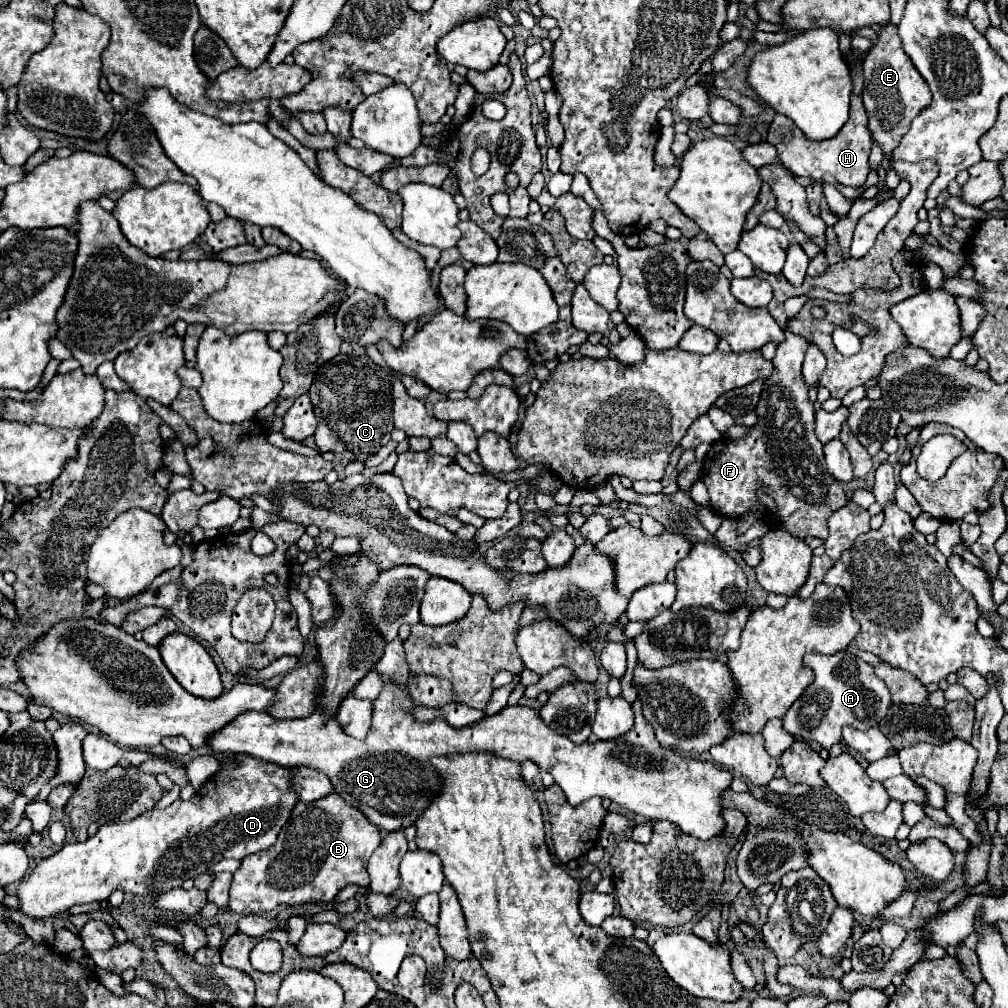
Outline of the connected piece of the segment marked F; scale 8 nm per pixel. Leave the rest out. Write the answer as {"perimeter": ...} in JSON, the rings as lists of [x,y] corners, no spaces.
{"perimeter":[[[786,330],[784,336],[772,360],[776,372],[764,382],[756,406],[758,422],[746,438],[712,444],[708,460],[704,460],[702,480],[710,494],[710,508],[718,516],[734,518],[746,514],[754,504],[760,504],[756,484],[762,480],[768,494],[778,502],[774,520],[784,522],[784,528],[798,538],[816,536],[826,540],[828,518],[842,508],[848,498],[842,484],[826,470],[822,444],[814,434],[814,406],[808,400],[808,386],[802,378],[802,362],[810,342],[790,330]]]}

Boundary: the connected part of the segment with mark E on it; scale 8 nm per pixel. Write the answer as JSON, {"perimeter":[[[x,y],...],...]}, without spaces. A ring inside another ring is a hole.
{"perimeter":[[[884,24],[878,32],[878,40],[868,50],[864,58],[864,108],[868,112],[868,128],[872,138],[882,144],[886,156],[892,156],[892,150],[898,146],[900,138],[910,130],[910,122],[920,114],[920,110],[930,102],[930,90],[908,54],[902,48],[900,36],[894,24]]]}

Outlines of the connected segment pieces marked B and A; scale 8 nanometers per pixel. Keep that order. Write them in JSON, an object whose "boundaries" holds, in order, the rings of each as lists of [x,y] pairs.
{"boundaries":[[[[328,794],[320,802],[298,802],[292,816],[278,834],[278,840],[272,848],[264,852],[250,854],[242,860],[240,868],[232,876],[230,888],[230,910],[238,914],[266,914],[276,910],[278,906],[294,906],[312,900],[332,900],[344,886],[358,884],[368,888],[368,872],[366,864],[372,852],[380,846],[382,836],[376,826],[370,826],[368,818],[360,814],[354,806],[346,804],[338,794]]],[[[840,650],[830,656],[808,654],[806,666],[810,666],[816,674],[812,686],[804,690],[804,694],[790,706],[784,716],[784,730],[792,736],[802,736],[804,740],[816,740],[822,748],[830,750],[832,744],[840,742],[842,726],[852,726],[858,730],[868,730],[878,726],[878,722],[886,716],[892,706],[890,690],[880,678],[874,674],[874,668],[848,650]]]]}

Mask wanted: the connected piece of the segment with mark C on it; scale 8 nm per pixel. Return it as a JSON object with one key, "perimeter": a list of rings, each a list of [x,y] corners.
{"perimeter":[[[360,352],[358,356],[338,354],[332,362],[326,362],[318,370],[308,394],[318,416],[314,438],[320,452],[332,452],[346,462],[364,462],[388,444],[394,430],[392,376],[382,366],[374,364],[366,352]]]}

